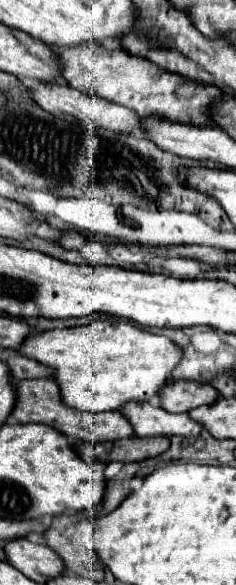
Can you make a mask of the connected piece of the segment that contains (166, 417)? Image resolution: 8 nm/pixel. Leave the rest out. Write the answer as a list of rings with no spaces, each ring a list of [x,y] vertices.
[[[130,402],[122,408],[122,414],[134,426],[136,436],[198,436],[204,426],[192,420],[188,414],[170,414],[164,408],[156,408],[148,402]]]

